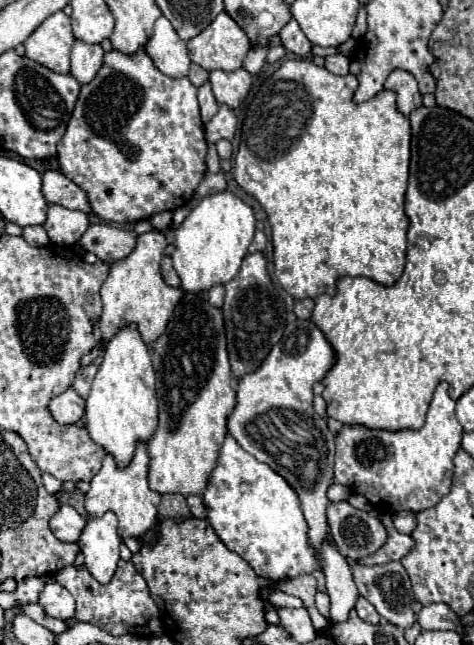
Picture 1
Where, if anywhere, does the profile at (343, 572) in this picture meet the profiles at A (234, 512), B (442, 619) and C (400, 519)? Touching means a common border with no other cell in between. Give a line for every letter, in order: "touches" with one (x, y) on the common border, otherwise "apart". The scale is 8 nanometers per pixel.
A: touches (323, 573)
B: apart
C: apart

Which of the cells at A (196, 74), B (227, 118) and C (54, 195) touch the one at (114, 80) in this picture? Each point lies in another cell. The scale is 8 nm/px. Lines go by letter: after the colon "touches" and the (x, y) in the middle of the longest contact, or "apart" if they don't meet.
A: touches (192, 83)
B: touches (204, 134)
C: touches (79, 187)

